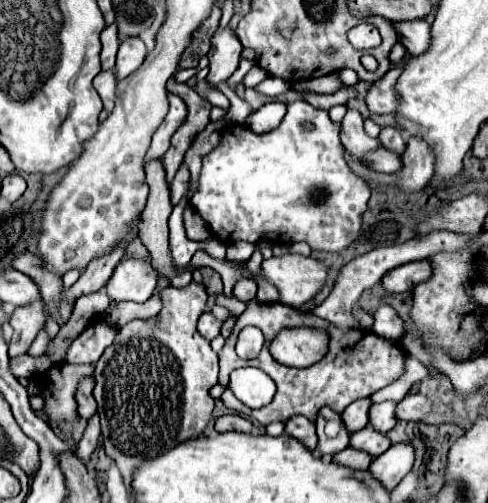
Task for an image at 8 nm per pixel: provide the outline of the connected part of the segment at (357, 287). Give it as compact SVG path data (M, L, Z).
M440 230L440 232L430 232L430 234L426 234L424 238L412 238L412 240L404 242L404 244L386 246L386 248L376 248L376 250L368 252L368 254L362 254L362 256L354 258L352 262L348 262L348 264L340 270L340 276L336 278L334 290L330 292L330 296L328 296L320 306L316 306L316 308L312 310L312 314L316 314L318 318L328 320L328 322L334 324L336 328L342 328L342 330L358 330L358 328L362 328L362 326L360 326L360 322L356 320L354 310L360 308L358 300L360 300L362 290L366 290L366 288L370 288L370 286L376 286L388 270L392 270L392 268L396 268L396 266L400 266L400 264L418 260L418 258L420 258L420 252L424 252L424 260L426 260L428 256L432 256L432 254L436 254L436 252L442 252L442 250L448 252L448 250L458 250L460 246L464 248L466 242L468 242L468 240L466 240L462 234L442 232L442 230Z

